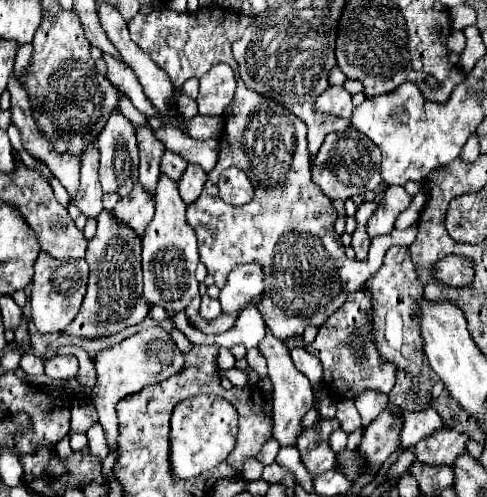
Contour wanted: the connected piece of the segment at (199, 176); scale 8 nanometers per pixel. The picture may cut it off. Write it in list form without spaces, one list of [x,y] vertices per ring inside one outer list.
[[[189,165],[185,169],[185,173],[181,175],[181,179],[177,181],[177,187],[179,187],[179,193],[181,193],[181,199],[191,205],[199,195],[201,195],[201,189],[203,189],[203,183],[207,181],[207,173],[199,167],[199,165]]]

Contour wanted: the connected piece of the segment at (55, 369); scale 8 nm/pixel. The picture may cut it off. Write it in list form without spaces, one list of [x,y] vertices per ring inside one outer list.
[[[57,355],[45,361],[45,375],[51,379],[73,379],[77,375],[77,357]]]

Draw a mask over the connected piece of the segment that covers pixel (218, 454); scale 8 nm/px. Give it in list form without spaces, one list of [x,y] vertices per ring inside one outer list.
[[[197,395],[187,397],[173,409],[173,425],[169,439],[169,463],[173,479],[191,479],[203,471],[215,469],[235,449],[237,439],[237,411],[223,397]]]

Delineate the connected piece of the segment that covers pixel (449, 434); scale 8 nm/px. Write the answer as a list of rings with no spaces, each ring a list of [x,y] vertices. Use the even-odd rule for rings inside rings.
[[[443,429],[435,435],[419,441],[411,447],[417,453],[417,459],[425,465],[449,465],[453,467],[455,459],[467,453],[467,443],[471,437],[467,433],[459,433],[455,429]]]

